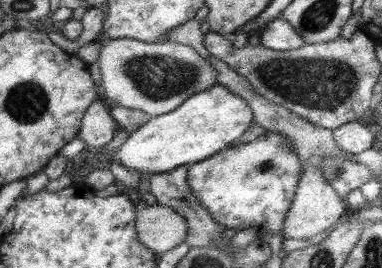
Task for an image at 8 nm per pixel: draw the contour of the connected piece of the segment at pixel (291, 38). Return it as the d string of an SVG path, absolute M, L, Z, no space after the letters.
M277 17L267 23L263 27L260 39L263 46L277 51L297 49L306 44L305 40L299 36L299 32L296 32L295 28L283 17Z

